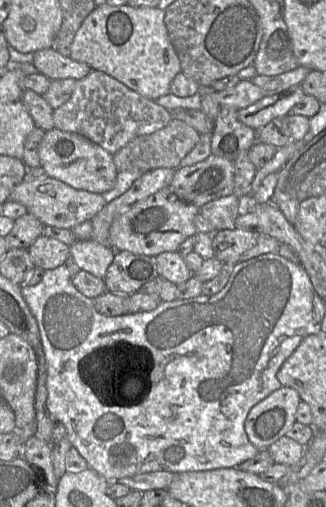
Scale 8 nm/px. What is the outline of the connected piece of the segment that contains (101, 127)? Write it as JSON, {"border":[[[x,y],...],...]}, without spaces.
{"border":[[[91,70],[86,77],[77,80],[69,100],[53,111],[55,128],[64,132],[80,134],[113,155],[134,138],[151,134],[165,127],[171,119],[170,111],[158,105],[154,100],[143,97],[115,78],[98,70]]]}

